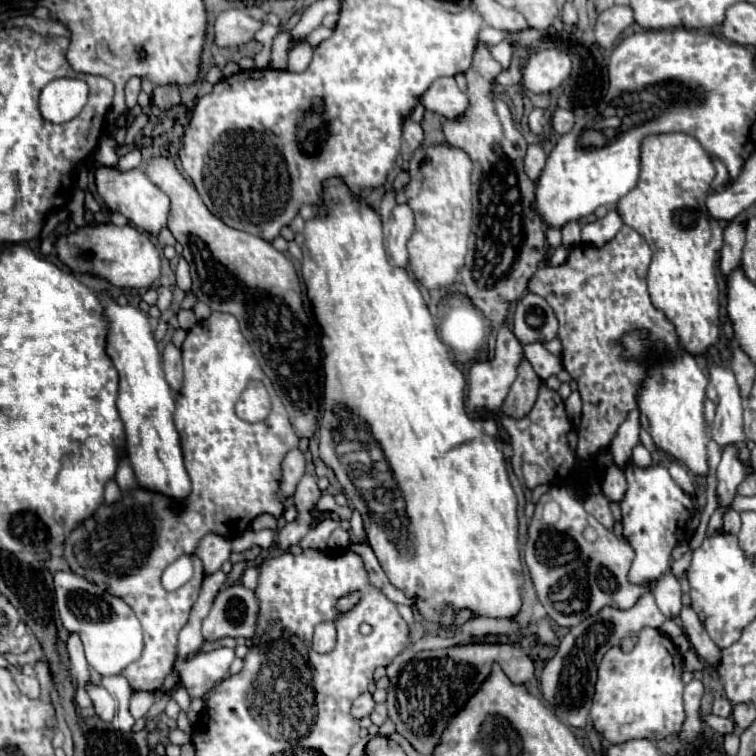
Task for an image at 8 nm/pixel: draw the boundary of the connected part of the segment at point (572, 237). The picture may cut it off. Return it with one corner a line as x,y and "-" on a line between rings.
569,221
563,225
563,245
571,247
581,243
581,225
577,221

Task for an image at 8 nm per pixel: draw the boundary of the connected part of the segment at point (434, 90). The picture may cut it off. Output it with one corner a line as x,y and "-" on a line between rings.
453,77
437,79
421,97
421,103
425,105
425,109
435,111
449,121
457,121
469,107
467,95
459,91

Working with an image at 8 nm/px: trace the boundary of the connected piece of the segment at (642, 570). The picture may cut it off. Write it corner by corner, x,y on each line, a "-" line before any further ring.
629,465
627,471
625,471
625,477
627,477
627,495
625,499
621,501
621,511
623,511
623,535
625,539
629,541
629,545
633,547
635,551
635,559
633,559
633,565
631,565
631,571
629,571
629,581
635,583
635,585
645,585
649,579
657,579
661,577
669,565
671,565
671,551
677,543
681,543
685,539
685,527
687,527
687,521
693,513
693,497
687,495
669,475
669,471
661,465
657,467
649,467
649,469
641,469
637,465

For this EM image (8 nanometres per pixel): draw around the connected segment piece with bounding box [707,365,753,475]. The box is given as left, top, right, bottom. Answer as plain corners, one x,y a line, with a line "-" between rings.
711,365
709,367
709,387
707,397
717,403
717,415
711,425
711,439
723,451
727,445
737,447
737,457
745,465
745,473
753,473
751,451
747,447
747,437
743,431
743,405
739,387
735,385
735,375
729,367

